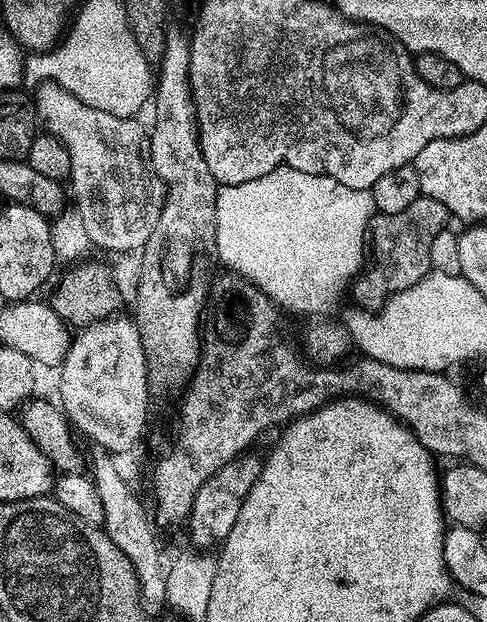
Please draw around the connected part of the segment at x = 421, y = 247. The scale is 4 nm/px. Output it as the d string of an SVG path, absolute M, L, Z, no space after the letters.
M422 195L411 201L403 213L383 215L374 214L367 232L371 240L371 262L367 270L352 284L352 294L357 294L358 304L380 305L387 296L394 291L405 291L414 287L420 279L426 278L434 270L431 261L431 241L439 237L441 231L446 230L451 216L442 203L431 197Z

